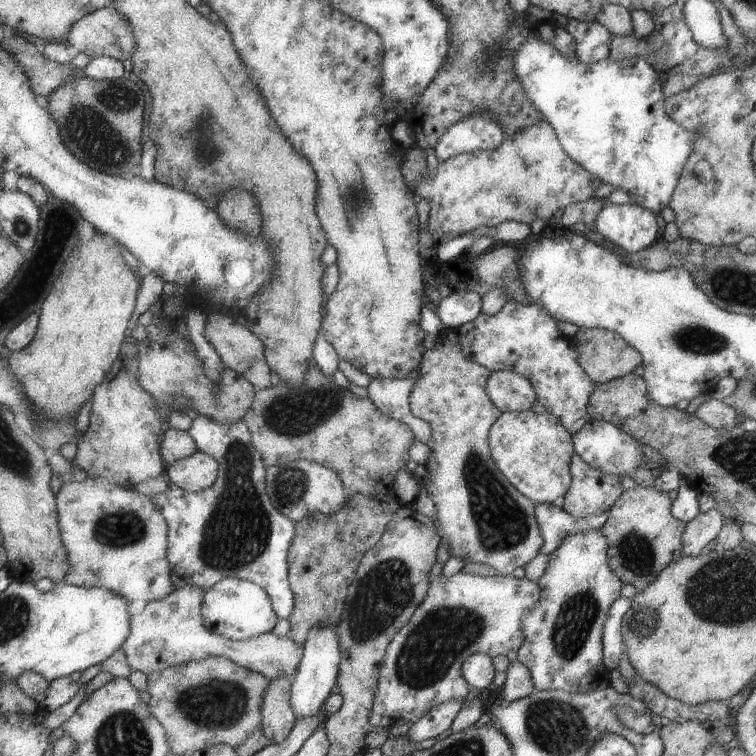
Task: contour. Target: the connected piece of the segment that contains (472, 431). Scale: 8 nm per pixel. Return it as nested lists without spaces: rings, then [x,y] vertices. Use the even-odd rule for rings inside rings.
[[[449,329],[445,336],[436,340],[433,348],[427,349],[418,380],[409,396],[410,411],[415,417],[427,421],[432,428],[426,442],[432,455],[422,462],[417,478],[433,501],[440,534],[449,546],[450,556],[463,557],[466,562],[487,564],[496,570],[497,575],[509,576],[512,570],[524,566],[540,552],[542,533],[534,515],[537,505],[503,476],[490,456],[489,430],[501,414],[486,392],[486,380],[491,370],[469,360],[460,351],[458,336],[453,331]]]

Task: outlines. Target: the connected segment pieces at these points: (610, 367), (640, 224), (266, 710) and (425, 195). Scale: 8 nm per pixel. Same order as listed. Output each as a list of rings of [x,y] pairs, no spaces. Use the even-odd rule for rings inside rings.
[[[579,327],[571,339],[577,347],[578,363],[585,370],[585,374],[595,382],[596,386],[629,374],[641,364],[642,356],[617,333],[605,329]]]
[[[629,202],[624,205],[605,205],[595,217],[591,228],[614,246],[634,253],[657,238],[654,212]]]
[[[270,679],[269,687],[262,698],[262,731],[271,743],[280,743],[294,725],[293,709],[290,705],[291,679]]]
[[[545,120],[507,135],[493,150],[461,153],[447,160],[438,161],[435,172],[423,175],[415,188],[417,198],[427,199],[430,208],[427,230],[434,244],[446,243],[459,235],[465,235],[477,227],[494,227],[503,221],[515,221],[530,225],[535,219],[547,220],[561,206],[576,203],[594,195],[601,184],[582,165],[567,156],[557,139],[554,128]]]

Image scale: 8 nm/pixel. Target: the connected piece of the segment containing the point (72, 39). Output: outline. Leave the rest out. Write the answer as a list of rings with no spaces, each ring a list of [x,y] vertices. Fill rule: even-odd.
[[[105,6],[100,9],[88,12],[82,16],[77,23],[70,28],[65,40],[63,40],[76,54],[83,52],[90,59],[103,55],[110,56],[117,60],[125,60],[134,52],[134,36],[130,31],[130,24],[113,8]]]

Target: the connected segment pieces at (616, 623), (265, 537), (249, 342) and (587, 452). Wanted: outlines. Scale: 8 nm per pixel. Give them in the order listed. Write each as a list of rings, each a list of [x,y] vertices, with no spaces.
[[[619,596],[610,604],[606,612],[602,628],[602,659],[608,674],[613,668],[617,668],[619,654],[625,649],[620,633],[620,622],[630,604],[631,602],[627,602],[627,598]]]
[[[203,415],[192,416],[188,430],[197,450],[218,462],[218,476],[210,487],[196,493],[175,490],[169,493],[151,493],[149,498],[161,510],[166,520],[166,556],[170,565],[170,580],[175,589],[196,586],[206,591],[223,577],[245,579],[258,584],[270,597],[275,616],[287,618],[294,608],[294,595],[289,583],[287,552],[294,538],[294,521],[283,516],[271,504],[266,492],[266,465],[251,445],[251,432],[243,421],[219,422]]]
[[[227,312],[212,313],[205,317],[204,321],[205,340],[214,348],[222,360],[222,364],[231,367],[242,377],[246,377],[254,386],[255,390],[270,387],[274,381],[274,375],[266,363],[263,345],[261,341],[249,329],[235,321],[235,316]]]
[[[590,419],[589,422],[573,436],[574,455],[582,458],[588,465],[607,473],[608,475],[621,475],[633,472],[642,463],[642,445],[630,433],[607,421]]]

